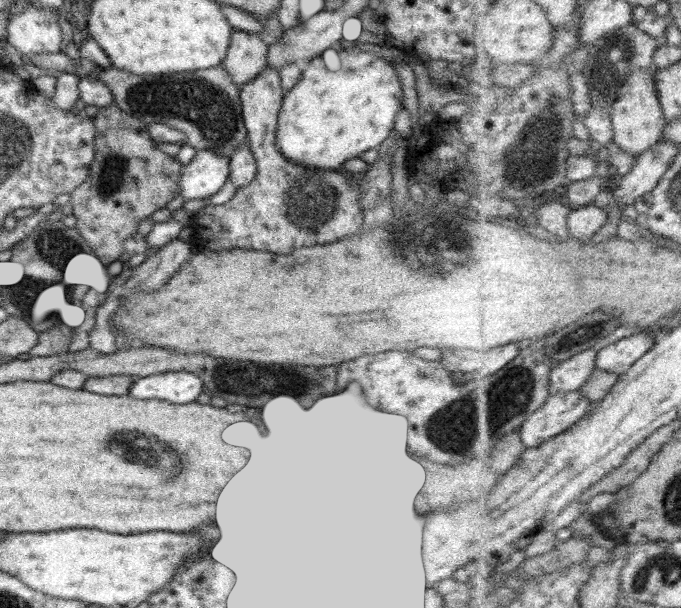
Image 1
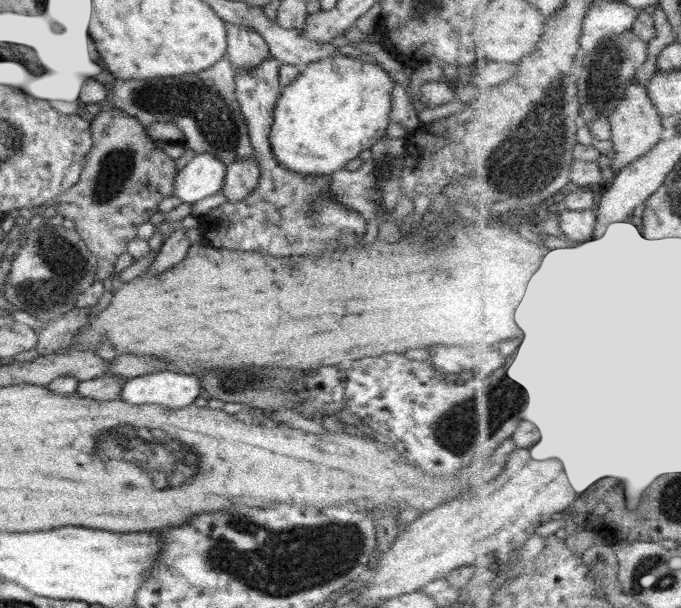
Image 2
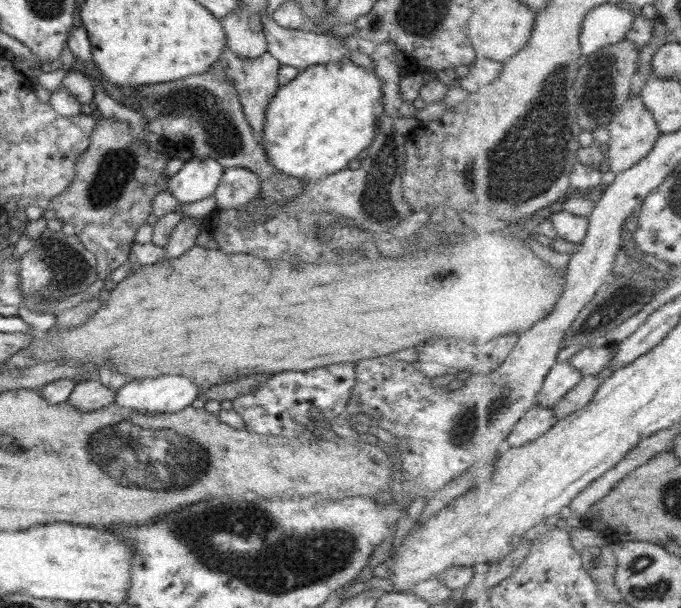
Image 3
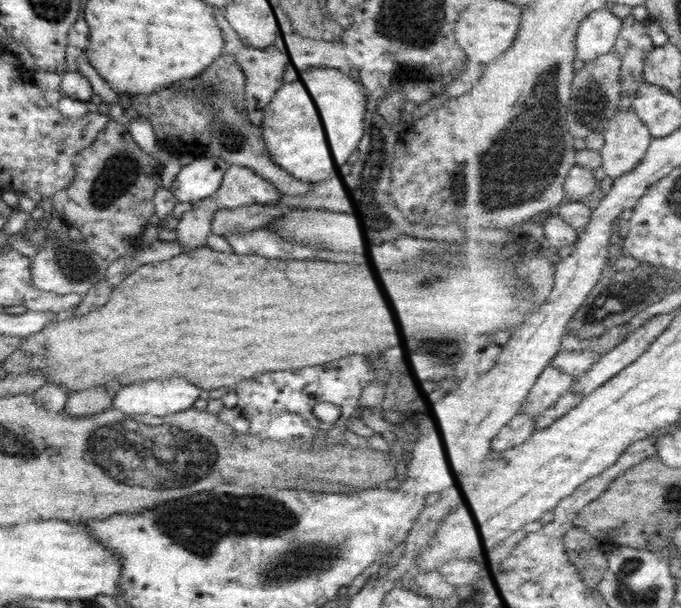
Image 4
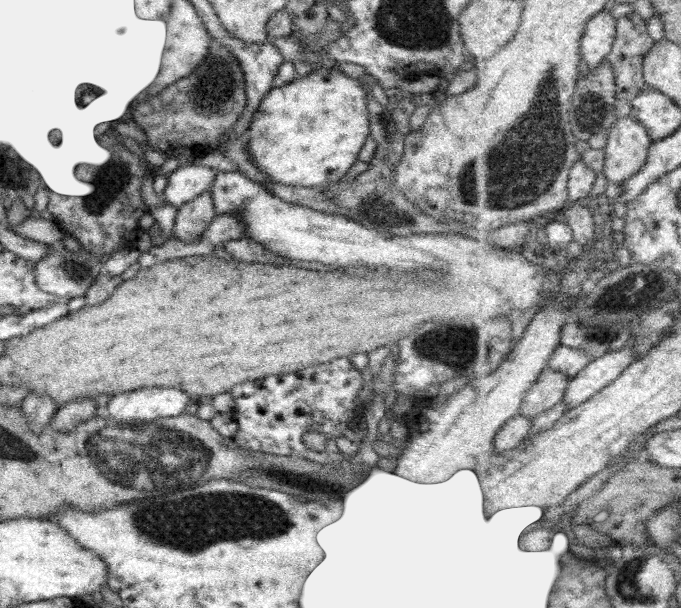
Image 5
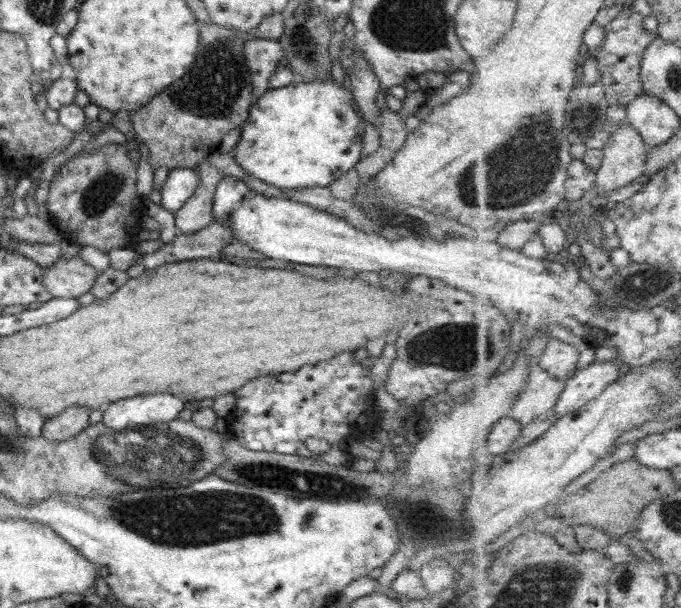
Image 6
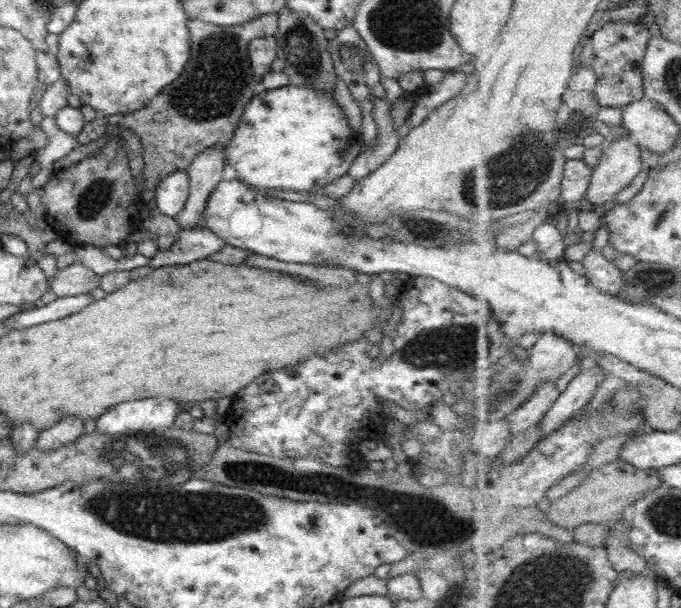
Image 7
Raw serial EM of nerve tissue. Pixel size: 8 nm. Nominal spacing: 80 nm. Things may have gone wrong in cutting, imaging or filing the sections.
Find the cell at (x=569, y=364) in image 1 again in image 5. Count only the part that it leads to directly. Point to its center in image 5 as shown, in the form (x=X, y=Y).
(x=551, y=389)

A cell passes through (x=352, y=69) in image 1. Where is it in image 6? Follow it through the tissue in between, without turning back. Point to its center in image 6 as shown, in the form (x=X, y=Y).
(x=298, y=136)

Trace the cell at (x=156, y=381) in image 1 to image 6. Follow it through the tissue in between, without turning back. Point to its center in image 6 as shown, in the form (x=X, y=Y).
(x=139, y=413)

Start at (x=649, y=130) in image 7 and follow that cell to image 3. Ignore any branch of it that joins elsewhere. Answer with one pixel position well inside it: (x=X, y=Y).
(x=668, y=101)

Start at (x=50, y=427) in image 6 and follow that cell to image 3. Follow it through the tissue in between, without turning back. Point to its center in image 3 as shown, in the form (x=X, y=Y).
(x=88, y=395)

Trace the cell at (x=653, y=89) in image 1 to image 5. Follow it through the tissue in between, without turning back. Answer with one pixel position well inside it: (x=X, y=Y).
(x=630, y=142)

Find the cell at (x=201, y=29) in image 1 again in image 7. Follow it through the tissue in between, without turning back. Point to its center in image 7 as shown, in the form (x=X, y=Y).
(x=125, y=43)

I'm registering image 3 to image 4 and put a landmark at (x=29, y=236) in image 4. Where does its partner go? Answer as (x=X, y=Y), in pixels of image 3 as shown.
(x=25, y=238)

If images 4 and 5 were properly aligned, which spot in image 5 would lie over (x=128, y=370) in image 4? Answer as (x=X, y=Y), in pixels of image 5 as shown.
(x=124, y=372)

